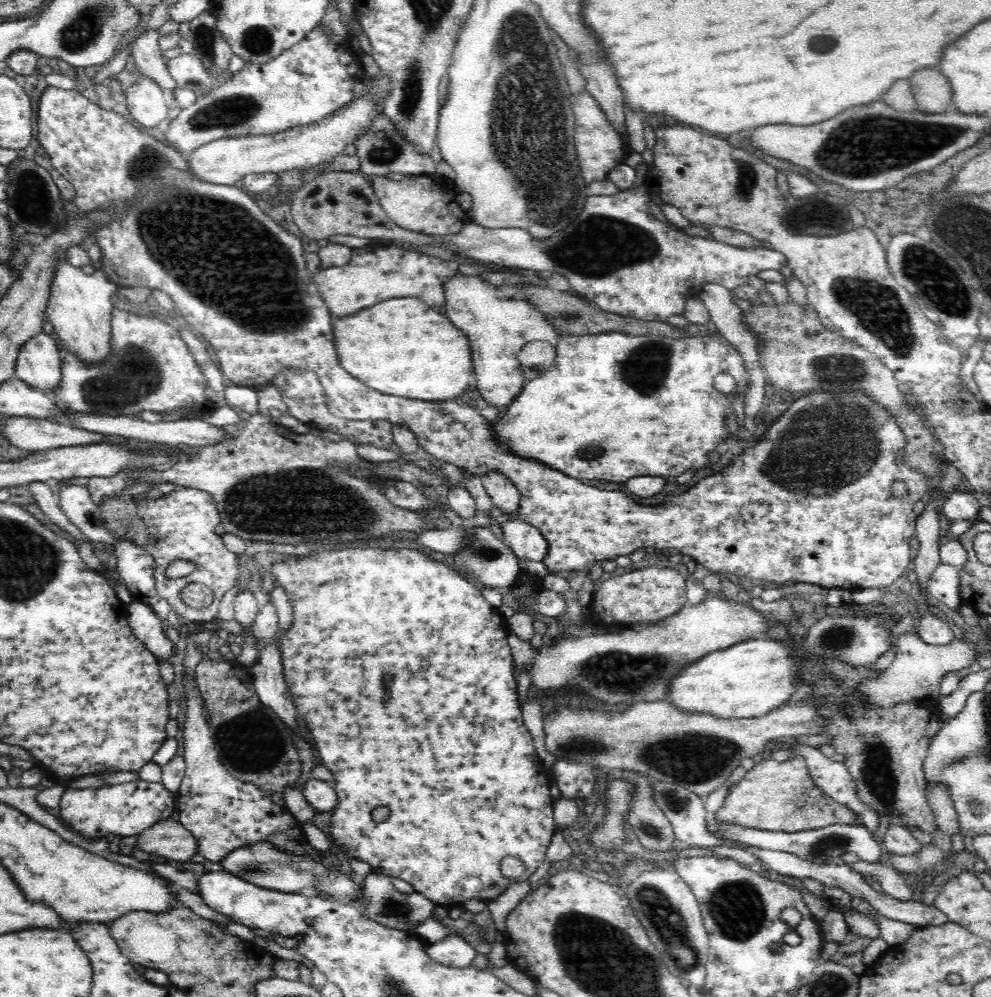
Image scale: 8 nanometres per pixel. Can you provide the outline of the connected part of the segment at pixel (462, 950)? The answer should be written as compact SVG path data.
M457 934L448 935L438 942L427 944L428 956L446 967L470 967L472 960L476 958L474 947Z

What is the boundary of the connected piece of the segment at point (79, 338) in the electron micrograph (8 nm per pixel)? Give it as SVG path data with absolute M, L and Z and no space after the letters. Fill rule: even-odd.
M63 257L56 260L56 272L54 272L53 286L50 287L50 298L48 298L48 306L46 306L46 314L48 318L48 327L58 334L63 343L62 348L70 354L75 354L78 358L85 361L85 364L96 364L96 360L104 360L110 356L112 347L112 328L110 327L110 318L112 309L115 307L110 301L110 296L120 287L103 273L102 269L96 269L93 274L86 274L81 268L76 268L68 264Z

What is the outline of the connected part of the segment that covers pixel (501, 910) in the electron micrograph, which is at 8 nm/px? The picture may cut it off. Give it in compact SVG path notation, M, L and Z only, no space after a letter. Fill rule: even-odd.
M517 880L511 885L508 885L508 888L505 888L505 891L500 896L487 901L487 907L492 914L498 932L505 932L505 920L508 914L510 914L530 892L529 880Z

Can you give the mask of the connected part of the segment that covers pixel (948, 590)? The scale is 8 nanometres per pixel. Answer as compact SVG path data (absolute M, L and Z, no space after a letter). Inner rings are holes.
M941 563L930 575L925 592L935 603L944 604L952 611L960 607L957 589L957 569Z

